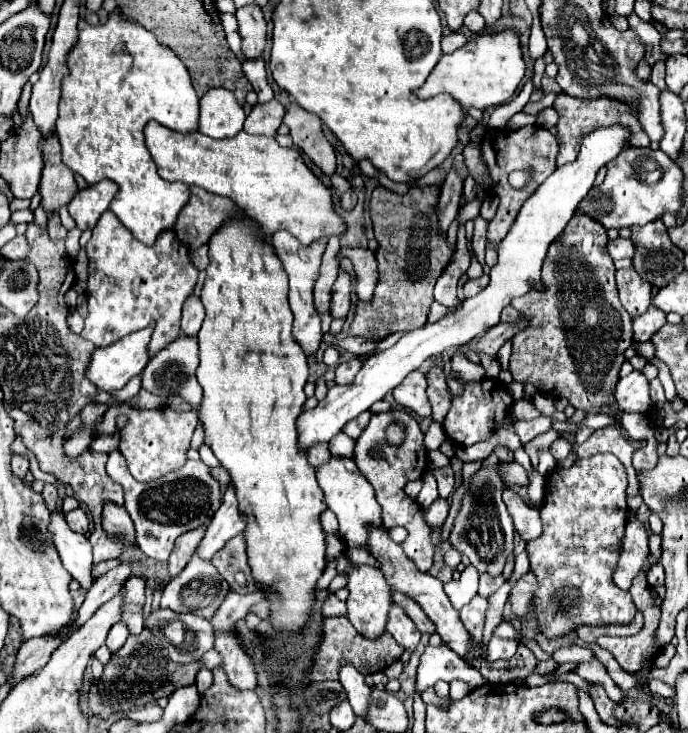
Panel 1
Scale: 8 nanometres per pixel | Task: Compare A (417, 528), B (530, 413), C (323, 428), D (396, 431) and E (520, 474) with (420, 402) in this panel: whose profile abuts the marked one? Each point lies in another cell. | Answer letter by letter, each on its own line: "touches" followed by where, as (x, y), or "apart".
A: touches (408, 409)
B: apart
C: touches (402, 379)
D: apart
E: apart

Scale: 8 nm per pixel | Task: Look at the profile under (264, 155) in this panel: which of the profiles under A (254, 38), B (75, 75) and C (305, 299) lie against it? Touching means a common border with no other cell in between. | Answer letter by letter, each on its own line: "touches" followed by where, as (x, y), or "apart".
A: apart
B: touches (176, 132)
C: touches (298, 239)

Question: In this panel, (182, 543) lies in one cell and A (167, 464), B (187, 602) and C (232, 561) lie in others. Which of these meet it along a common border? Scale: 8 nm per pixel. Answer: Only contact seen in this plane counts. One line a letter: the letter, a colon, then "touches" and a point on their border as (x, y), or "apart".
A: apart
B: touches (184, 567)
C: apart

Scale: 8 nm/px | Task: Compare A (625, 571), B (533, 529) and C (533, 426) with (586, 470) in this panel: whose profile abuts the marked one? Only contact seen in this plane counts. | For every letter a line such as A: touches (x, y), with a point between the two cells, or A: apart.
A: touches (617, 560)
B: touches (541, 527)
C: apart

